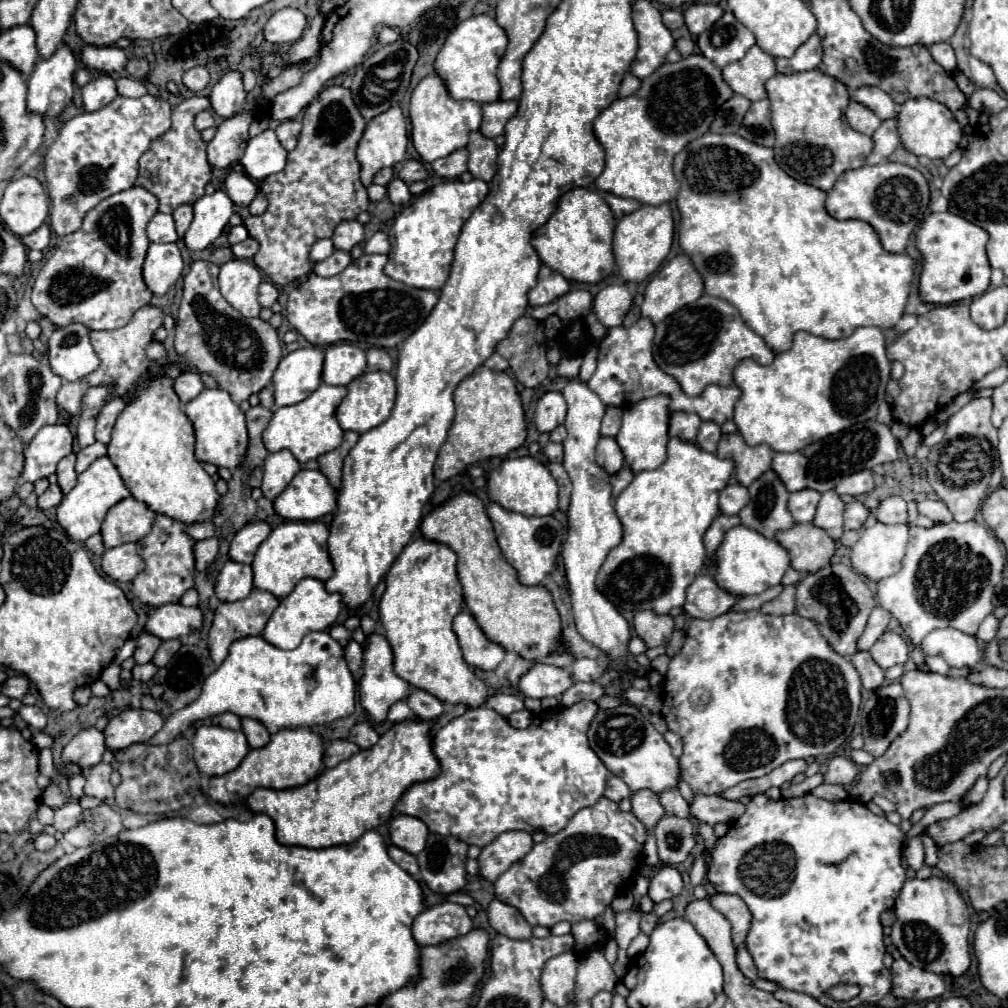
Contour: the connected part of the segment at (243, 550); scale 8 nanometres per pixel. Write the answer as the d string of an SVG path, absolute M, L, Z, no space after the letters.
M254 521L254 523L244 525L244 529L240 529L230 543L230 553L228 553L230 559L238 563L250 563L260 543L266 541L270 531L272 527L266 521Z

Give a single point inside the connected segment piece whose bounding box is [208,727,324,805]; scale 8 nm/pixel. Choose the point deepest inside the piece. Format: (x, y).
(294, 756)

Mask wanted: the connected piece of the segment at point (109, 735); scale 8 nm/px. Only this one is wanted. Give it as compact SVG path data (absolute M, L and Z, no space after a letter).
M128 709L116 717L110 719L106 733L106 745L112 751L126 749L134 743L146 743L152 739L154 733L158 733L164 725L164 719L156 711L148 709Z

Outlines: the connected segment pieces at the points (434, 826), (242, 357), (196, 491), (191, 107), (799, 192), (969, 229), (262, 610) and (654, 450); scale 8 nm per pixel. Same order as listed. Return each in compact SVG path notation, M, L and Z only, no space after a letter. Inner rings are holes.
M580 701L572 707L558 707L556 713L538 713L528 729L516 729L494 709L476 707L452 719L434 735L434 753L440 761L440 775L432 781L414 783L396 803L398 813L422 819L432 833L454 835L468 845L486 847L500 833L522 829L528 833L558 833L584 807L594 805L606 787L610 771L588 745L588 725L598 713L594 701Z
M194 261L190 271L184 277L184 297L180 303L178 319L176 319L176 337L174 347L176 353L186 357L200 373L208 373L214 377L220 389L228 391L234 403L246 401L252 393L260 393L266 385L272 383L272 375L282 359L282 345L278 339L278 331L260 317L244 317L242 313L236 313L228 301L224 301L220 287L216 285L218 277L218 265L206 263L206 261Z
M156 375L136 385L114 425L108 457L120 471L128 491L138 501L148 503L152 511L182 523L206 521L216 513L220 495L212 477L194 457L194 427L182 411L172 381L168 375Z
M194 95L184 99L172 109L172 127L168 133L158 137L152 147L140 159L138 185L146 187L160 199L158 211L172 213L182 203L196 203L204 195L204 187L212 179L212 167L206 157L206 143L200 137L200 131L194 125L194 119L200 111L210 109L208 97Z
M706 133L700 139L692 141L684 149L684 153L676 155L674 175L680 181L680 191L676 197L678 211L682 215L682 223L680 223L680 231L678 231L680 247L684 253L688 253L692 257L692 263L698 267L700 275L704 277L704 291L712 297L720 297L720 299L726 299L728 303L732 303L740 311L740 315L744 317L744 323L754 333L760 333L760 337L764 337L766 345L774 353L788 351L796 331L808 331L808 333L820 335L824 339L842 339L842 337L850 337L854 333L854 329L858 329L858 327L894 327L900 321L900 317L904 315L906 299L910 295L910 287L912 287L912 279L914 279L916 261L906 253L884 251L876 231L866 221L838 221L832 215L828 215L828 211L824 207L826 191L788 177L788 173L784 173L776 165L774 151L770 147L756 145L752 141L746 141L740 135ZM688 169L690 169L690 179L684 177L688 173Z
M930 213L916 231L916 245L924 257L920 273L920 299L924 303L950 305L982 295L990 287L990 265L986 257L988 233L954 213Z
M252 589L248 599L234 601L234 603L220 603L220 607L214 613L212 629L208 633L208 649L210 649L212 661L216 665L220 665L228 657L228 649L230 649L232 641L242 639L242 637L250 637L250 635L262 635L270 615L274 613L274 609L278 605L280 605L280 599L276 599L272 593L260 591L260 589Z
M668 395L642 399L624 409L622 427L620 427L620 433L616 435L616 441L622 447L624 461L630 465L634 473L646 471L646 469L658 469L666 461L668 421L670 421L670 397Z

